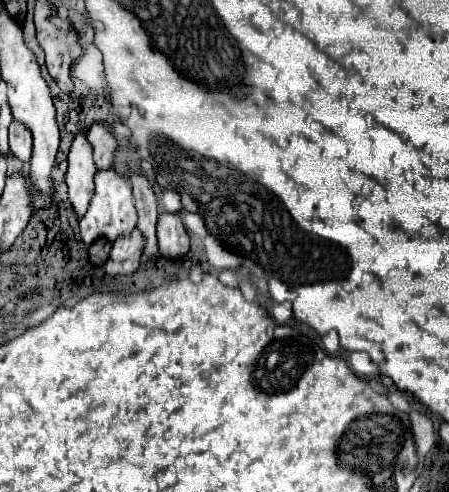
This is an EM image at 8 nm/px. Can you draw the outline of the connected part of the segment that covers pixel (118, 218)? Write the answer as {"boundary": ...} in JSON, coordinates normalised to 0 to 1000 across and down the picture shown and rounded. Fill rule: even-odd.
{"boundary":[[[223,346],[223,350],[214,350],[209,370],[214,370],[214,390],[200,407],[200,423],[196,423],[192,439],[178,447],[183,492],[192,500],[205,500],[205,492],[218,484],[236,484],[241,492],[258,492],[263,484],[285,484],[307,451],[290,366],[258,354],[254,346]]]}

